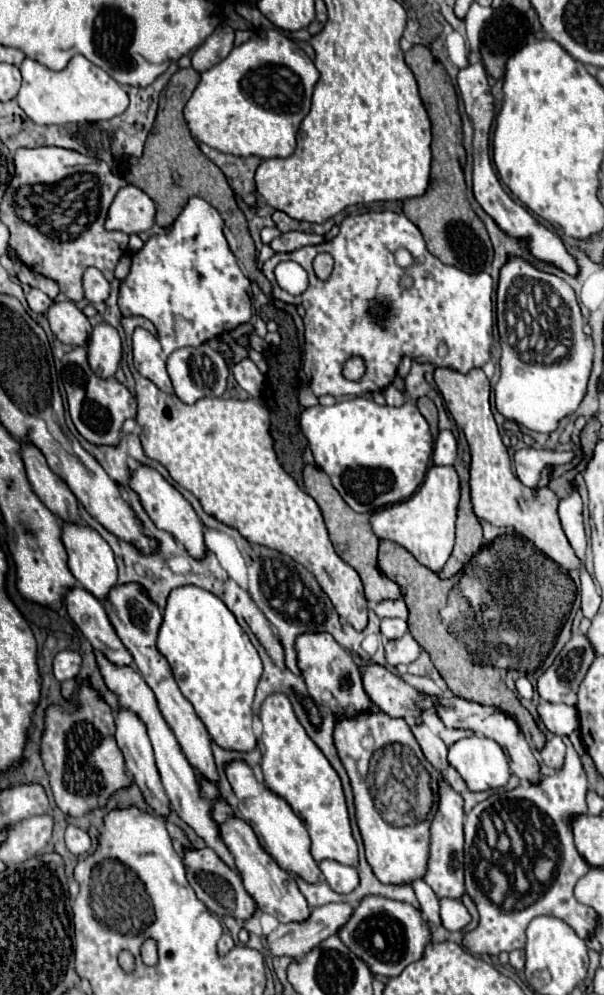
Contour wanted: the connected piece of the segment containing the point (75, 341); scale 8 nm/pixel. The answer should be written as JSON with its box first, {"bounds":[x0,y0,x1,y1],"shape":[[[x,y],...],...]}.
{"bounds":[46,300,92,348],"shape":[[[70,300],[54,302],[50,306],[50,310],[46,312],[46,318],[50,322],[54,336],[62,344],[86,348],[90,332],[92,332],[92,324],[82,314],[82,310],[78,310],[78,306],[74,302],[70,302]]]}

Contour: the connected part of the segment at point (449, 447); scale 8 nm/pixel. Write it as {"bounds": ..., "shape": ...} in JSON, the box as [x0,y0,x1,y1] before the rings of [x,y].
{"bounds":[432,430,456,466],"shape":[[[440,430],[436,442],[434,442],[434,456],[432,462],[436,466],[448,466],[456,460],[456,438],[450,430]]]}

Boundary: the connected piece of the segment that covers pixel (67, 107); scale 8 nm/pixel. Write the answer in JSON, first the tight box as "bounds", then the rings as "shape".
{"bounds":[16,54,128,124],"shape":[[[76,54],[68,66],[54,72],[36,60],[26,58],[20,64],[22,86],[16,96],[20,108],[36,124],[74,124],[74,122],[100,122],[122,114],[128,108],[128,96],[120,84],[102,68]]]}

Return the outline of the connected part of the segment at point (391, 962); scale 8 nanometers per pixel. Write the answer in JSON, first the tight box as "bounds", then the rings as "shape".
{"bounds":[340,896,432,978],"shape":[[[366,896],[354,910],[348,924],[340,928],[340,938],[358,958],[366,962],[372,974],[394,978],[400,976],[408,964],[414,964],[414,960],[422,960],[426,944],[432,942],[432,932],[420,910],[414,906],[390,898]]]}

